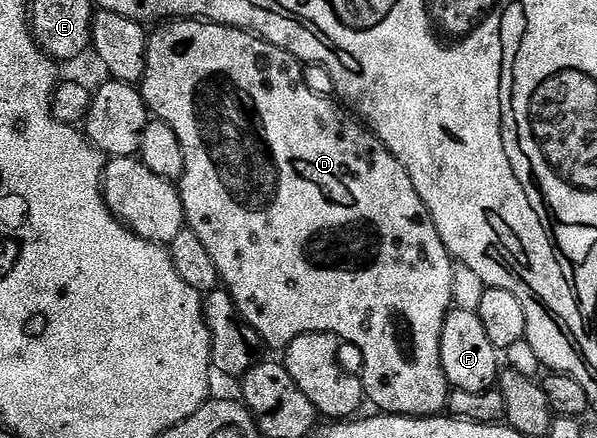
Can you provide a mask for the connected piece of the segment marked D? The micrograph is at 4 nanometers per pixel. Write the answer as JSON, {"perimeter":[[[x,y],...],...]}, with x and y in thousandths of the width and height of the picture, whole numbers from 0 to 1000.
{"perimeter":[[[333,41],[281,46],[261,66],[253,71],[248,91],[245,164],[231,203],[250,253],[285,283],[285,292],[291,292],[291,311],[298,311],[298,329],[305,329],[312,384],[302,404],[298,432],[313,523],[322,525],[338,557],[345,557],[345,575],[352,575],[352,594],[358,594],[358,612],[365,612],[369,623],[374,660],[385,667],[402,719],[414,731],[419,749],[425,749],[425,758],[432,758],[444,792],[481,795],[508,763],[559,763],[581,788],[585,781],[596,790],[598,804],[610,815],[610,895],[615,916],[625,918],[631,938],[678,945],[683,954],[742,947],[750,934],[754,884],[740,840],[737,788],[740,740],[752,708],[759,705],[760,591],[740,557],[740,539],[734,539],[734,521],[727,521],[727,502],[714,466],[707,466],[707,447],[700,447],[680,384],[673,384],[670,368],[642,324],[631,320],[628,304],[598,276],[581,249],[568,251],[556,224],[534,224],[519,210],[509,189],[509,151],[486,119],[430,87],[414,68],[343,50]]]}

